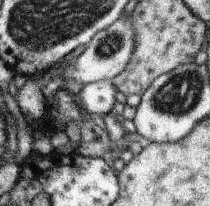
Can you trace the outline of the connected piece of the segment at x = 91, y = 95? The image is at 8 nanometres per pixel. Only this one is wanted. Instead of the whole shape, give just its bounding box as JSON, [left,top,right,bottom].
[75,81,116,115]

